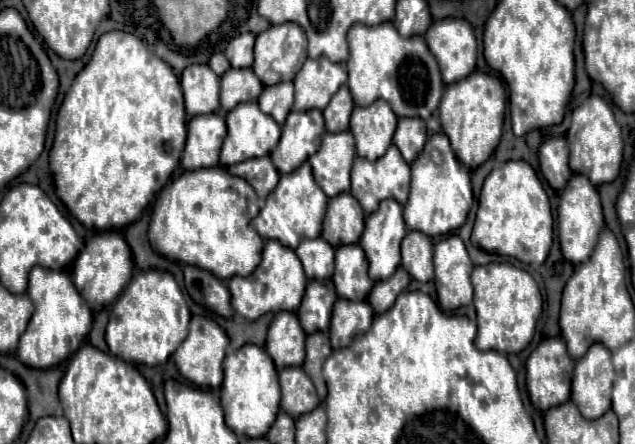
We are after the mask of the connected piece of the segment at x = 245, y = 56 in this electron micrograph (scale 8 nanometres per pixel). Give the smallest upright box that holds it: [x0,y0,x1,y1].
[224,32,256,68]

